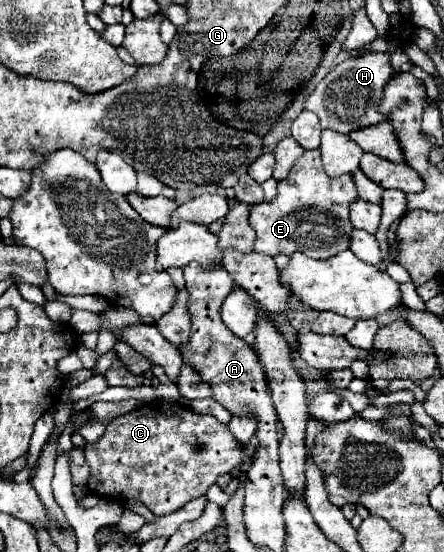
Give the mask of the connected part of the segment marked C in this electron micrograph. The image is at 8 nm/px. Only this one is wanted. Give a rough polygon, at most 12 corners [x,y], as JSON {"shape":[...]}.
{"shape":[[148,402],[84,446],[86,486],[158,516],[248,460],[228,426]]}

